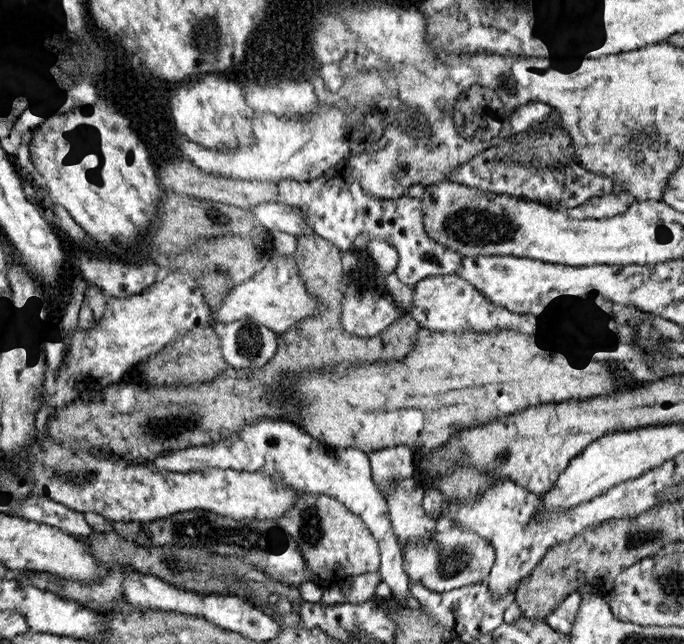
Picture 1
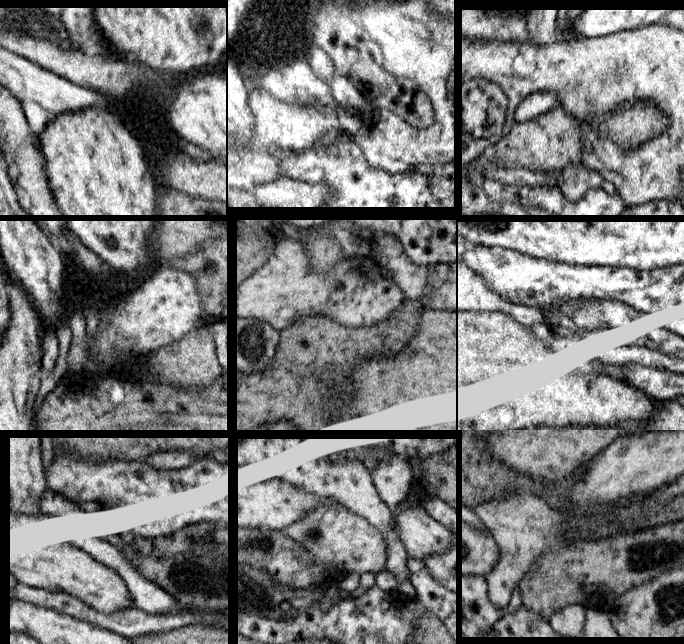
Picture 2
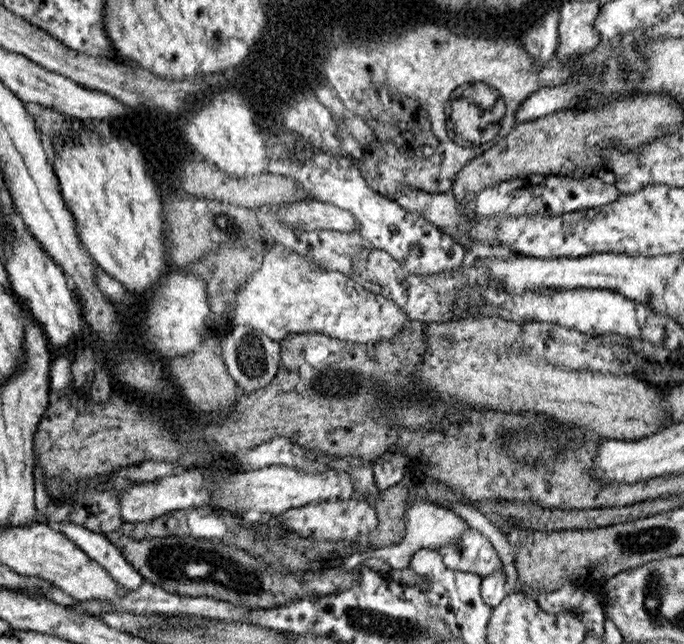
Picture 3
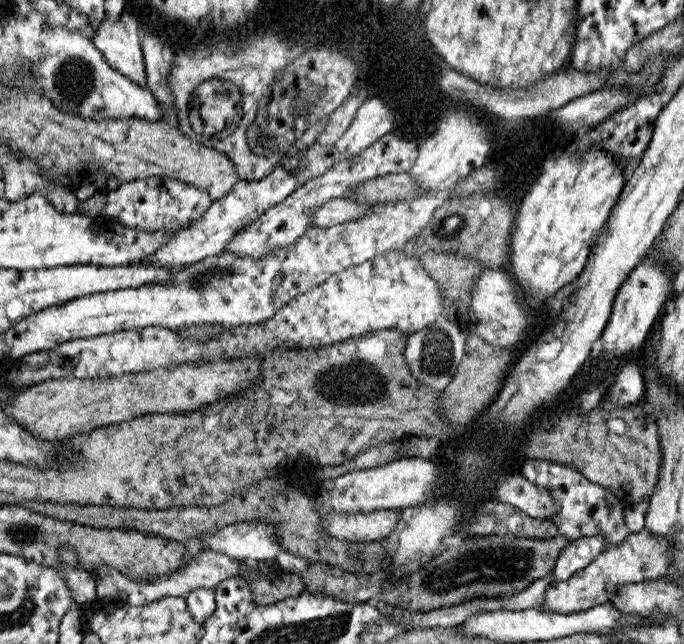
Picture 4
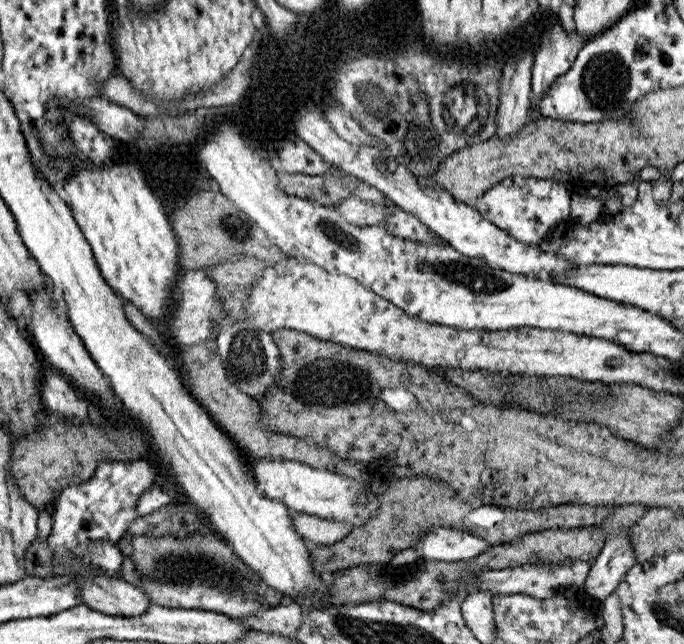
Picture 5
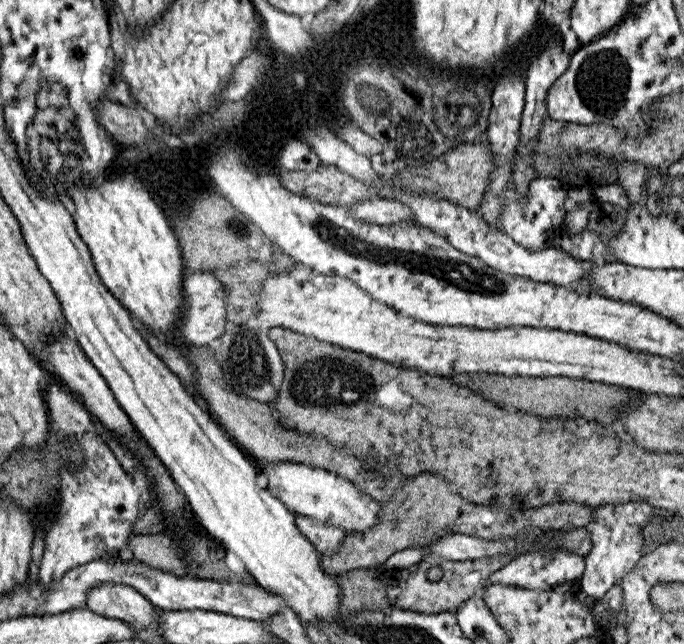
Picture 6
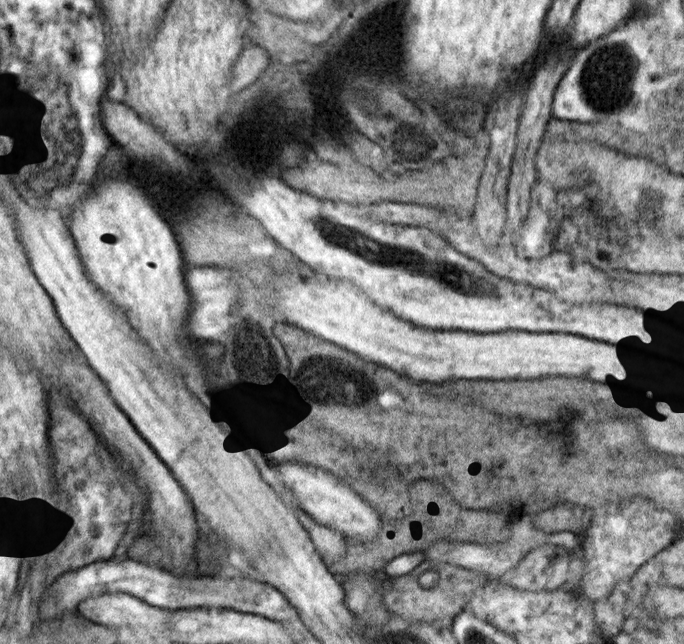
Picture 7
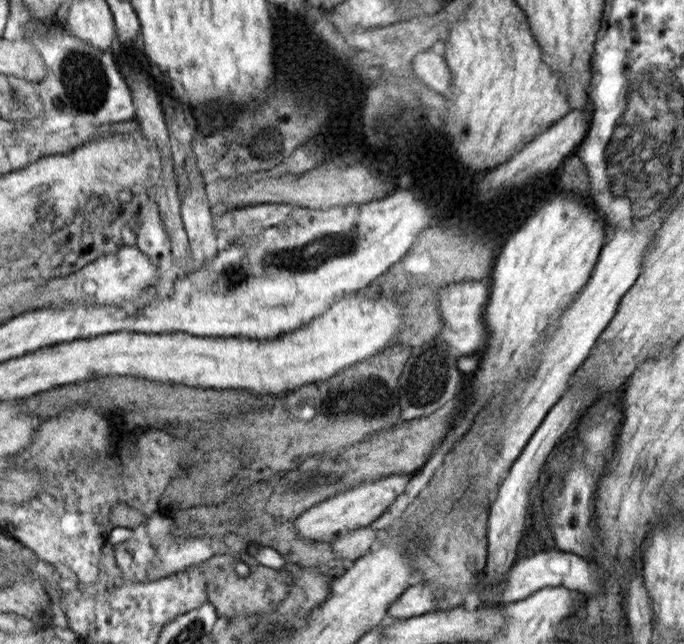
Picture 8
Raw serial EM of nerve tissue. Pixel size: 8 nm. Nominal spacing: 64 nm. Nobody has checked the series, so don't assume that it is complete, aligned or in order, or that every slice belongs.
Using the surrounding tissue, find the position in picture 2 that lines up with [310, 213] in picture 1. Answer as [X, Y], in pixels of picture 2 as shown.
[307, 188]

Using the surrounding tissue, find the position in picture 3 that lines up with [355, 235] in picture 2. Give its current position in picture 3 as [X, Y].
[348, 249]

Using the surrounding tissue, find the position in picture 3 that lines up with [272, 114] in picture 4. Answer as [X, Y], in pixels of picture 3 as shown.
[411, 123]

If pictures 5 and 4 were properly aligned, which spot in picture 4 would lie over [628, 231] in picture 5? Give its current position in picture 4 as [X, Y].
[55, 231]

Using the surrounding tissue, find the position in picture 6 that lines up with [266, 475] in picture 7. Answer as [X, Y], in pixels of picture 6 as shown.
[261, 480]

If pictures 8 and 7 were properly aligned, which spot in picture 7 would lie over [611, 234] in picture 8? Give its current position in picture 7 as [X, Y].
[65, 226]

